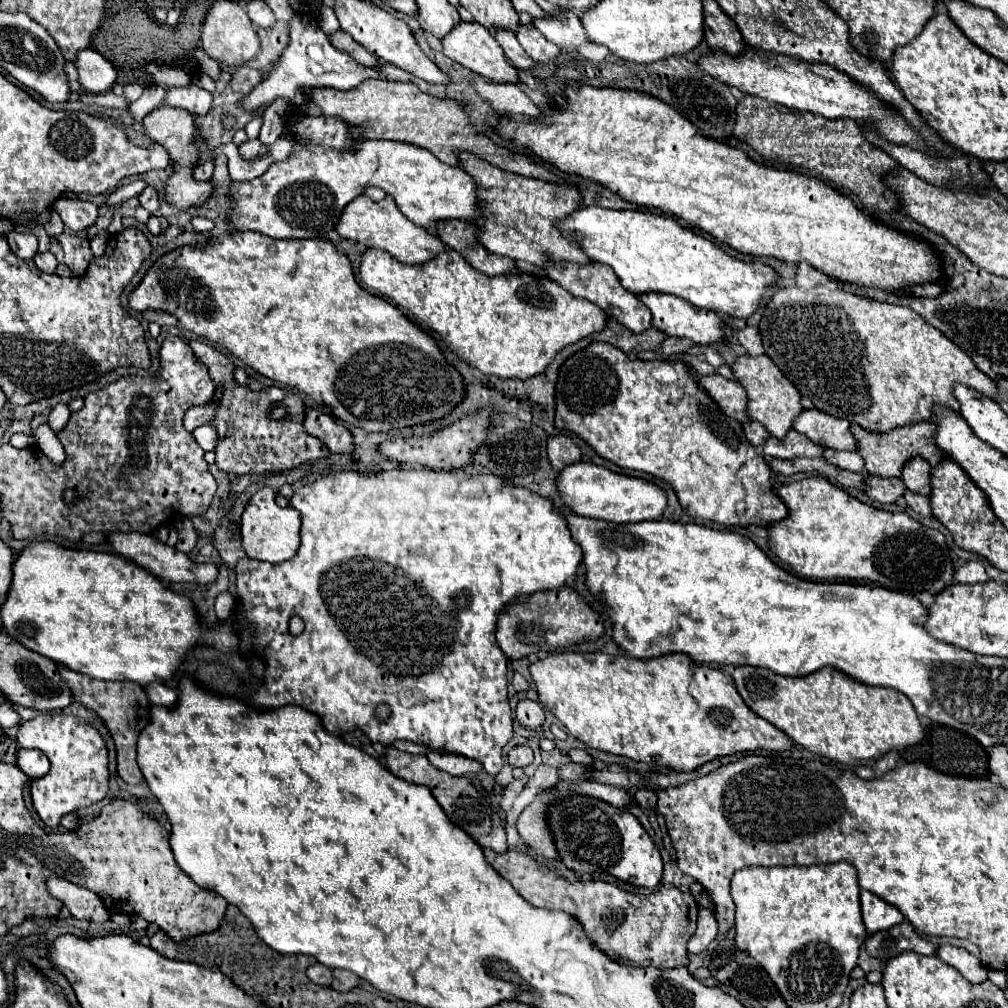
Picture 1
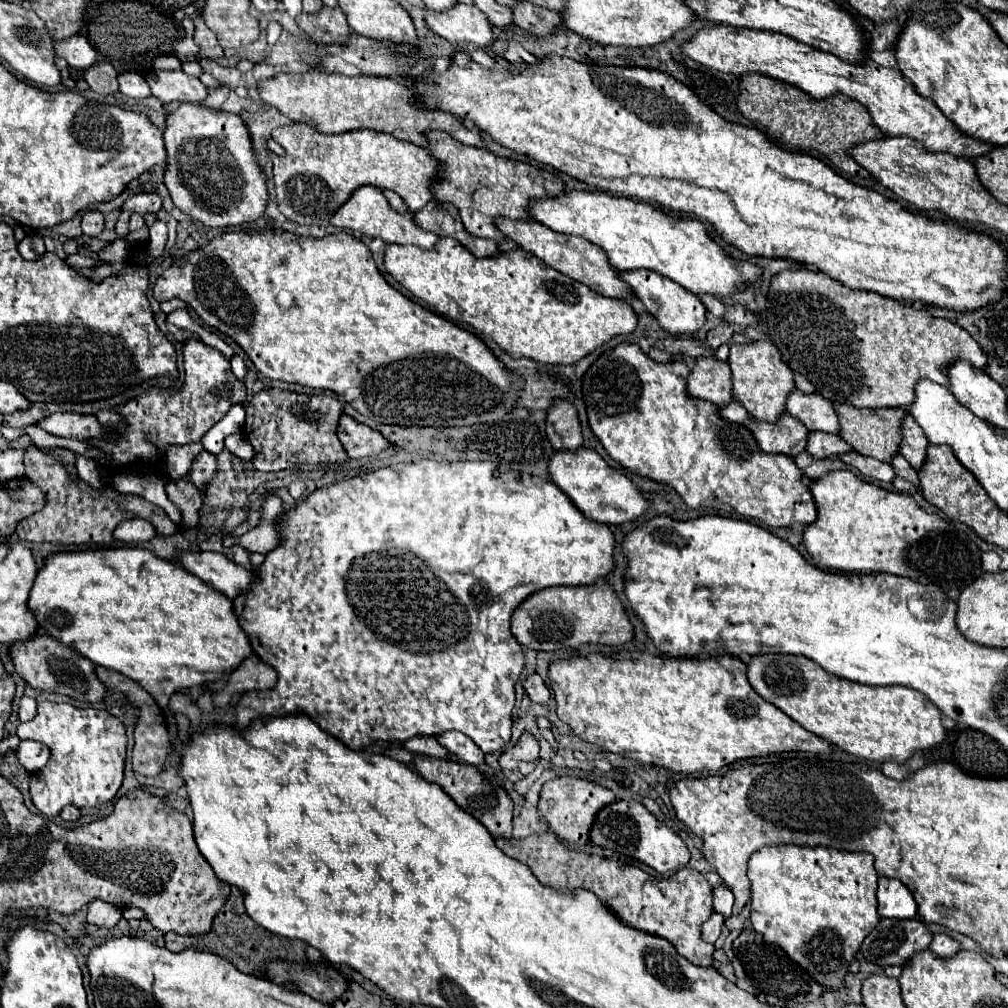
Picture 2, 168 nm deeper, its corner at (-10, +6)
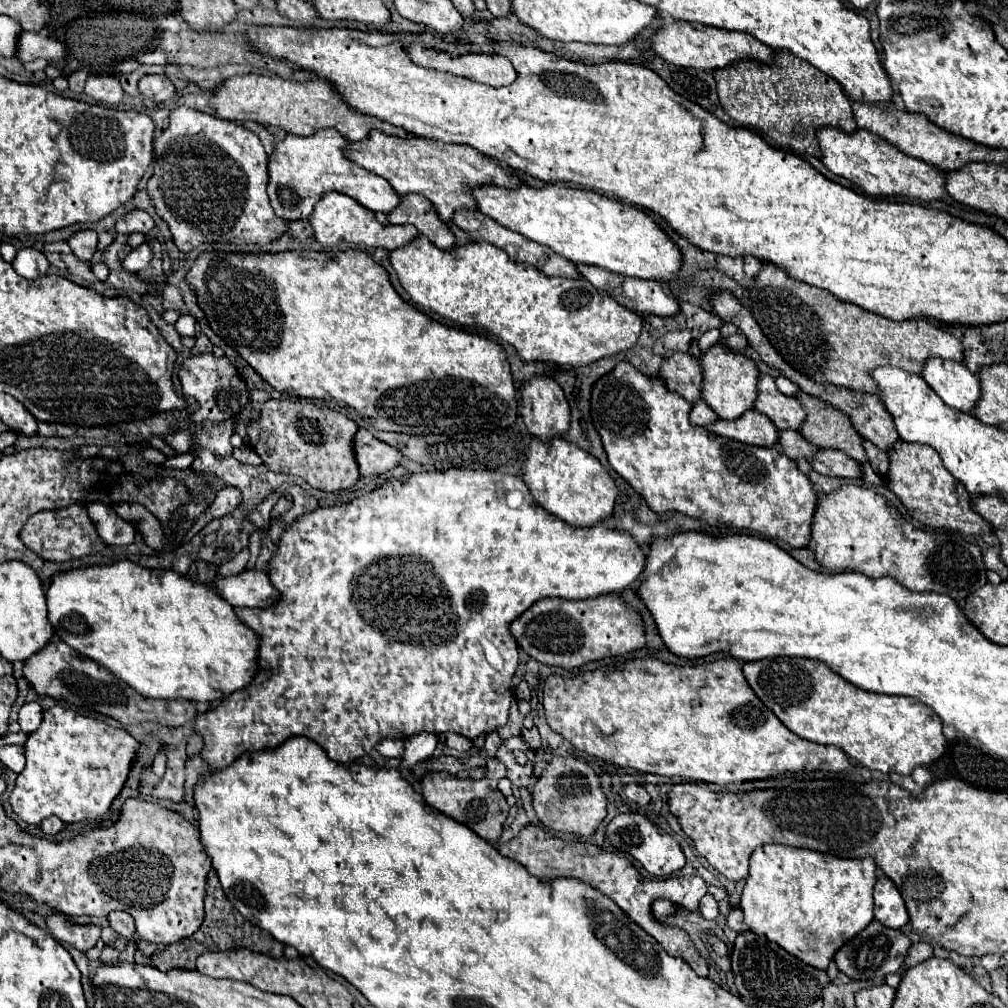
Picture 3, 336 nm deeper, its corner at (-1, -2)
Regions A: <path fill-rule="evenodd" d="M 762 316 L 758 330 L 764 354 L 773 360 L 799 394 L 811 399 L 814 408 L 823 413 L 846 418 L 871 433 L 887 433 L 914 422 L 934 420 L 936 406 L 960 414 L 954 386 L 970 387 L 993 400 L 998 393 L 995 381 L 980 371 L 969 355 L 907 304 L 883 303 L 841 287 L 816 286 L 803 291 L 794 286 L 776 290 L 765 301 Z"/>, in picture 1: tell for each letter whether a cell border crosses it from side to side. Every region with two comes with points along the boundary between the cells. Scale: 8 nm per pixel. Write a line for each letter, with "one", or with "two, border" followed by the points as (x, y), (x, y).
A: one

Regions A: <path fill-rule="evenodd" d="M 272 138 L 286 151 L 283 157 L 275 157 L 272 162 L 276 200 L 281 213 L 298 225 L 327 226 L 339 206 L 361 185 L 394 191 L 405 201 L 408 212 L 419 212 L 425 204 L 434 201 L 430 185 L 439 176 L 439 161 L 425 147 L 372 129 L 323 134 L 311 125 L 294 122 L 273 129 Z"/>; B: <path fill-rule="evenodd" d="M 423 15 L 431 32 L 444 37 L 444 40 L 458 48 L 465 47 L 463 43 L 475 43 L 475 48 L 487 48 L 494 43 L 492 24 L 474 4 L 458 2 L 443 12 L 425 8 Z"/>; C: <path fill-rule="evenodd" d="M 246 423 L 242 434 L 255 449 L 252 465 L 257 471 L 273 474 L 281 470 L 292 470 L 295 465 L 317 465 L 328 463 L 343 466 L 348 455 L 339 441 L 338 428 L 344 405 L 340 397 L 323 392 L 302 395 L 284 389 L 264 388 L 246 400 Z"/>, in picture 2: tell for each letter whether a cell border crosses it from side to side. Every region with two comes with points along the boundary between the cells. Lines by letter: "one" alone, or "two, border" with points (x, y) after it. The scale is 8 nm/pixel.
A: one
B: one
C: one

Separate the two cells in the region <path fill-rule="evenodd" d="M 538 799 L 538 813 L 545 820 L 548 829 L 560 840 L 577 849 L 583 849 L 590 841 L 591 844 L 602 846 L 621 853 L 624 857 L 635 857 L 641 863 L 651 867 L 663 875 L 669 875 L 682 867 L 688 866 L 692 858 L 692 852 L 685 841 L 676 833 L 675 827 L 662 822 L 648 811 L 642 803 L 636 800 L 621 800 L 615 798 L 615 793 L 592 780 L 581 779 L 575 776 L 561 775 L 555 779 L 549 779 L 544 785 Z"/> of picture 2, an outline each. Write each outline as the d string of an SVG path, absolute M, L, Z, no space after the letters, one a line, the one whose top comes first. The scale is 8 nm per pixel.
M561 775L549 779L544 785L538 799L538 813L545 820L548 829L560 840L577 849L583 849L589 842L590 831L595 822L596 814L604 806L616 801L615 793L592 780L575 776Z
M631 799L616 800L600 809L592 825L589 841L596 846L618 851L624 857L635 857L663 875L669 875L688 866L692 858L691 850L676 833L675 827L657 819L642 803Z

